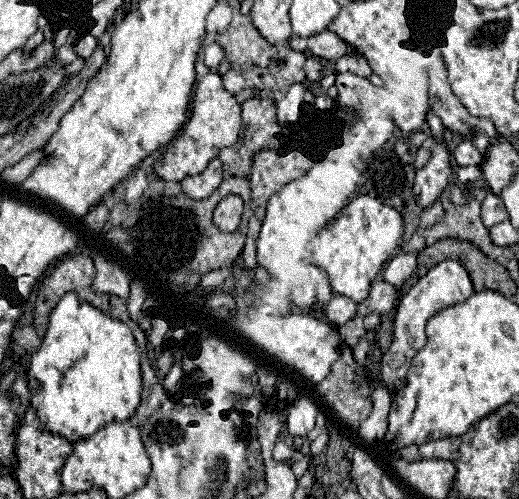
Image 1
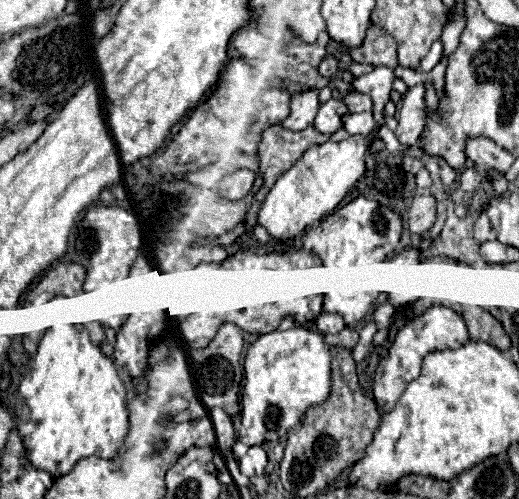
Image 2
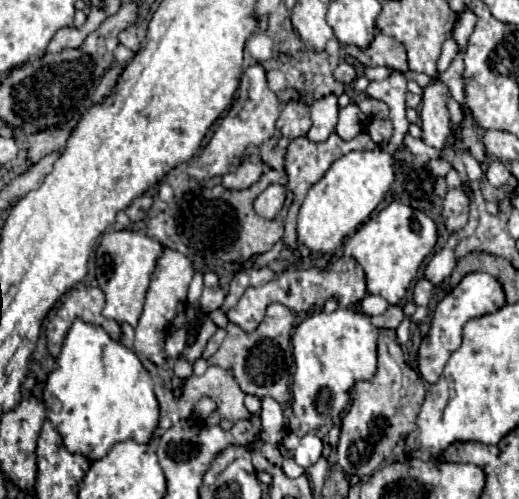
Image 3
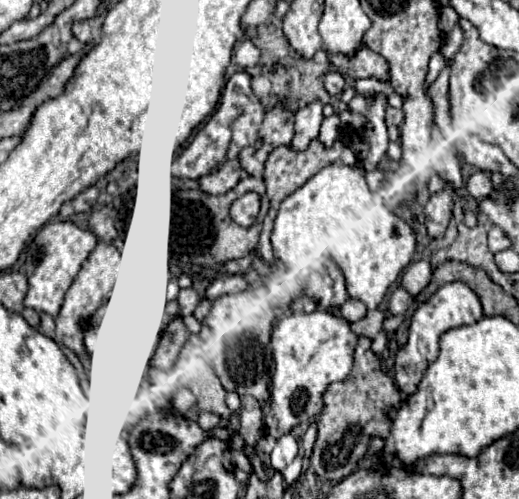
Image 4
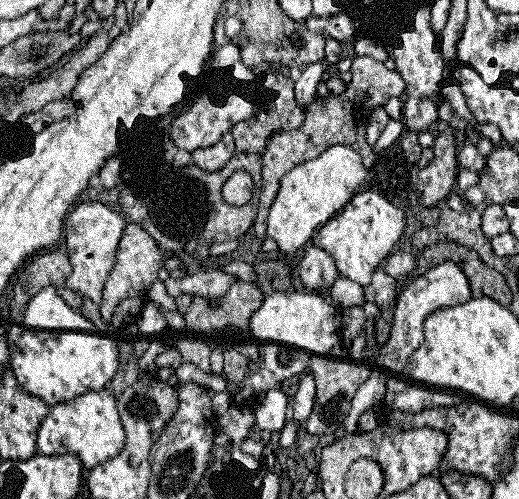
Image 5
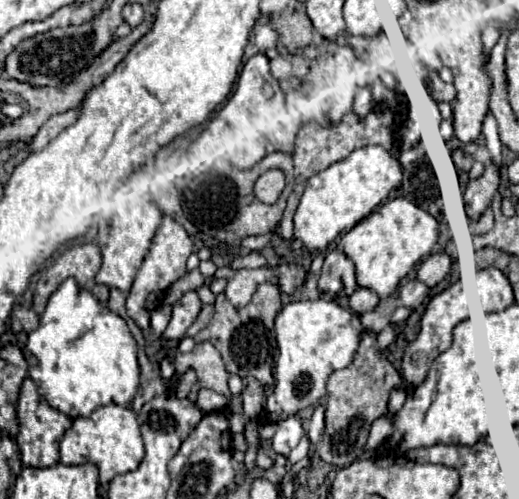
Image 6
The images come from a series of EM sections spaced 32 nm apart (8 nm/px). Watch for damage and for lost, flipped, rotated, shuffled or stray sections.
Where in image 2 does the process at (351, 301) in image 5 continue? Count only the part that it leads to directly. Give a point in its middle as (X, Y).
(327, 324)

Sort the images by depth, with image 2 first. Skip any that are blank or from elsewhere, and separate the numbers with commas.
2, 3, 4, 6, 1, 5

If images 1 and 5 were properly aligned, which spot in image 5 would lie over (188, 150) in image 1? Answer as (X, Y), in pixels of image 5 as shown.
(202, 121)

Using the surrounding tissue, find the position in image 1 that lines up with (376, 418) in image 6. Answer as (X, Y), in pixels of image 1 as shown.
(363, 424)

